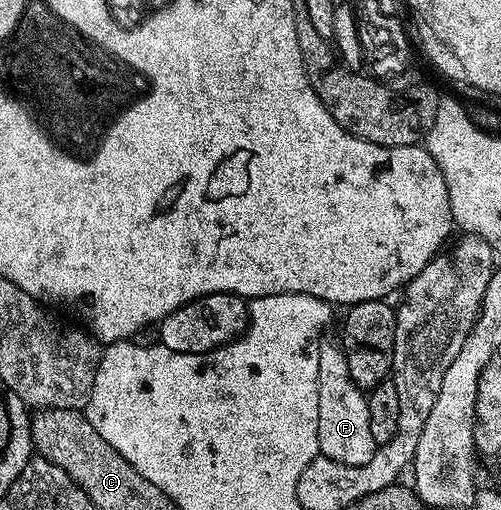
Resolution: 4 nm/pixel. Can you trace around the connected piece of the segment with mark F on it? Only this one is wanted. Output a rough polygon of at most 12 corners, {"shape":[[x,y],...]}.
{"shape":[[320,343],[317,438],[345,466],[373,458],[364,389],[338,343]]}

